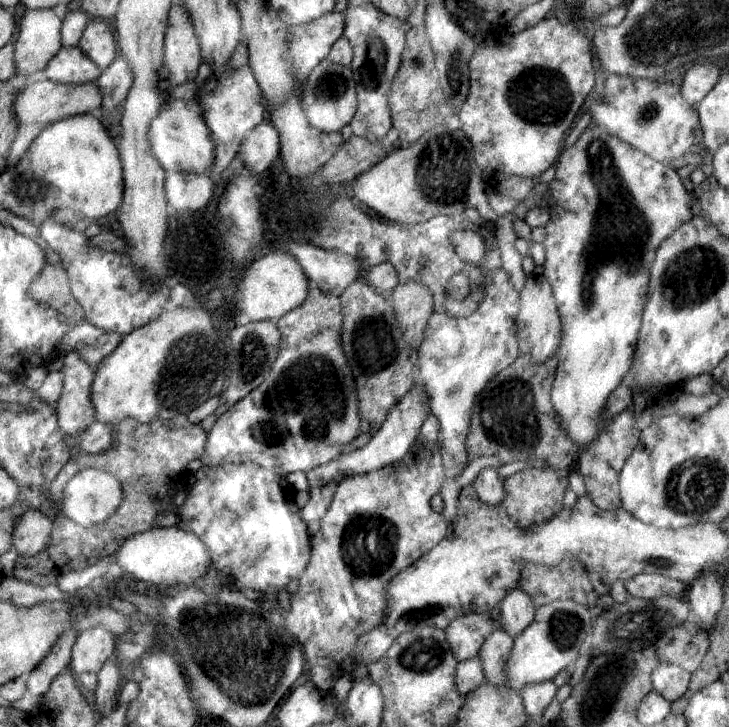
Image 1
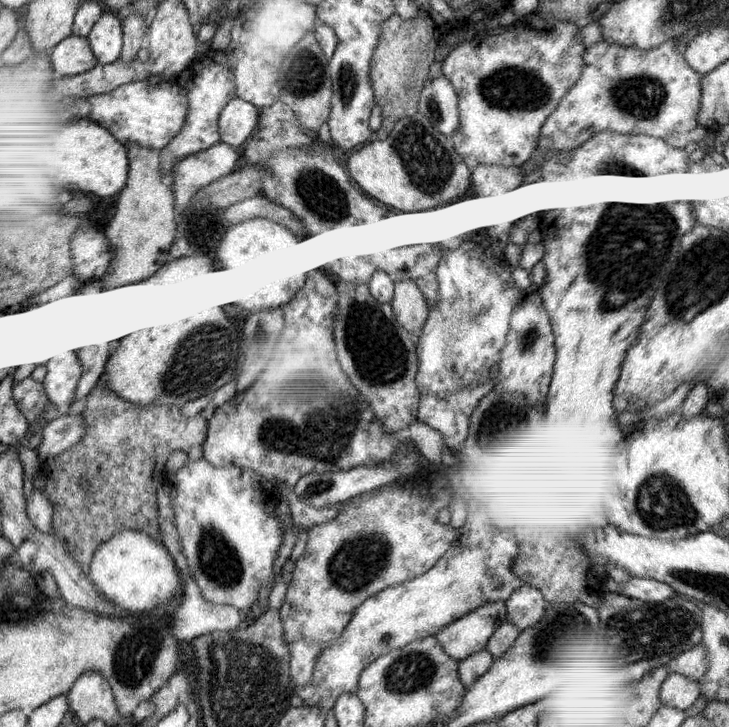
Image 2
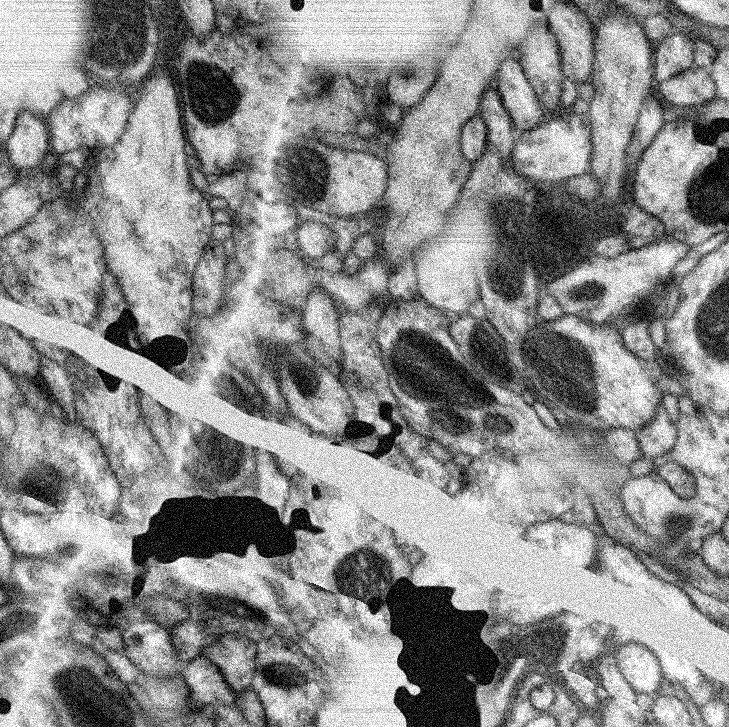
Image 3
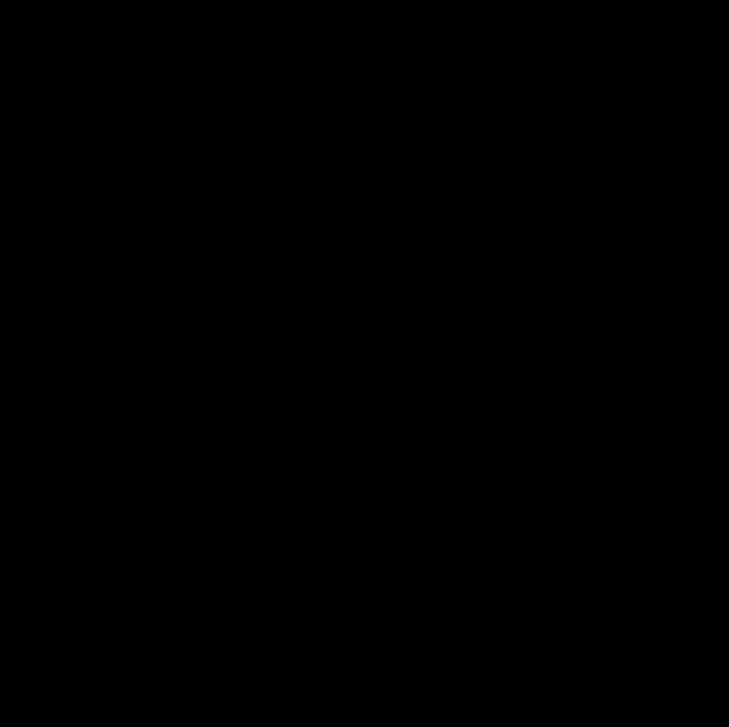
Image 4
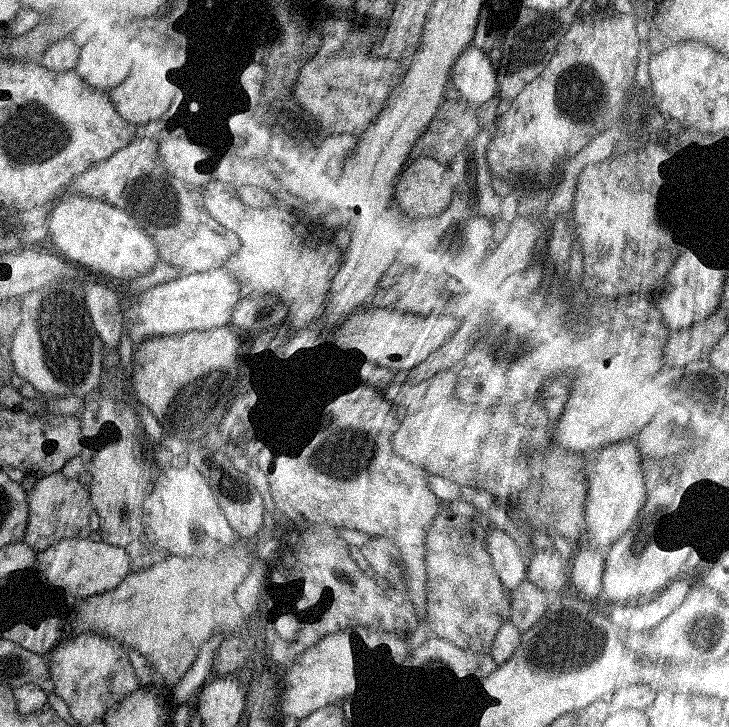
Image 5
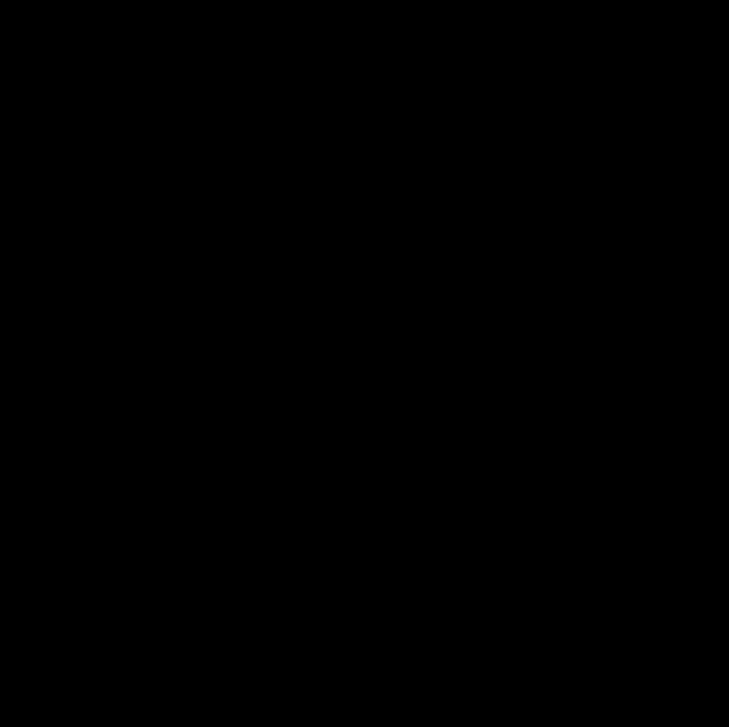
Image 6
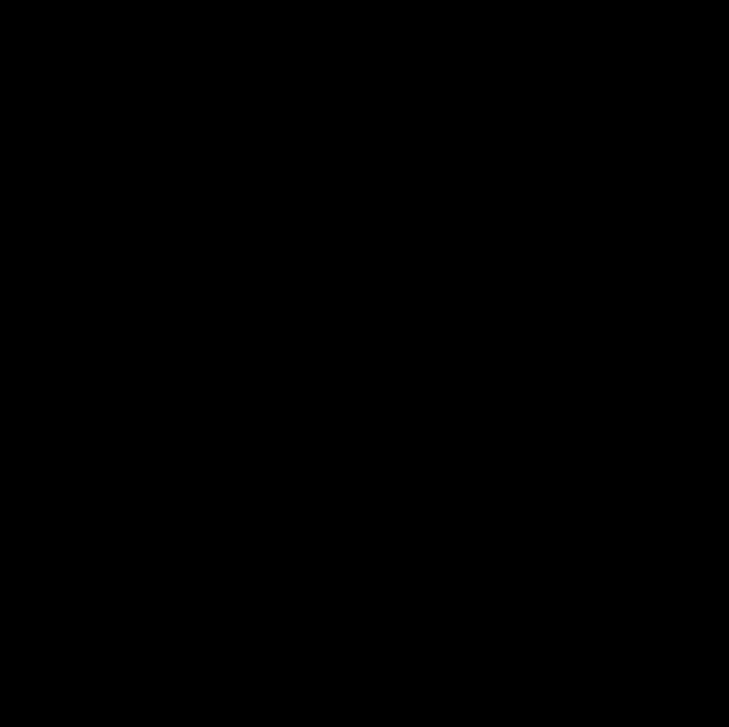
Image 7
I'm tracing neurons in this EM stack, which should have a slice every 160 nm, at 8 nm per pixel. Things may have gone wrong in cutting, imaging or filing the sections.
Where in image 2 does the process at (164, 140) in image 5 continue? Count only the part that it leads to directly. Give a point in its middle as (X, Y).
(238, 120)

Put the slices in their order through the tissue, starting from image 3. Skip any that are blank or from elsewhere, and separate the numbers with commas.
3, 1, 2, 5

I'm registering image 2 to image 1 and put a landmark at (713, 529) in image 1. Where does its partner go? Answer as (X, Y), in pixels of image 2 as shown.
(704, 537)

